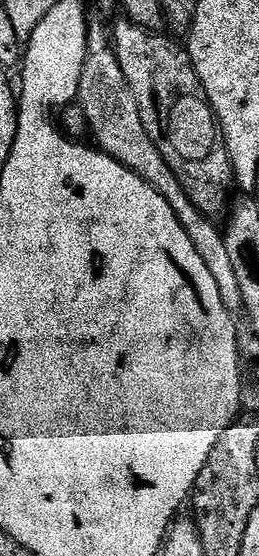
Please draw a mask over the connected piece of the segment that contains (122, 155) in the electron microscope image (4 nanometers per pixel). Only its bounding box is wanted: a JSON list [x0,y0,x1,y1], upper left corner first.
[77,19,243,314]

